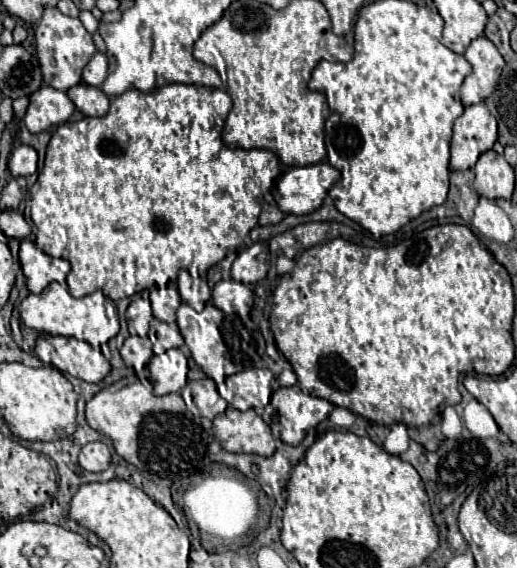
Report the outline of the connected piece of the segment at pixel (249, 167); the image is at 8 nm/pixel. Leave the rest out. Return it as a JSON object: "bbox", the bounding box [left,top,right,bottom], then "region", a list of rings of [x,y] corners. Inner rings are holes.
{"bbox":[23,84,281,300],"region":[[[167,84],[163,88],[157,88],[153,92],[139,92],[139,90],[127,90],[121,96],[115,96],[111,102],[111,108],[101,118],[83,118],[79,122],[65,122],[61,124],[55,134],[51,136],[51,142],[47,146],[47,158],[45,166],[38,173],[38,178],[33,188],[29,190],[30,200],[26,203],[23,215],[29,216],[36,228],[35,244],[49,256],[67,258],[71,262],[71,272],[67,276],[69,294],[75,298],[87,296],[95,290],[103,290],[103,294],[111,300],[121,300],[125,296],[133,296],[145,288],[161,288],[169,286],[177,281],[177,272],[185,268],[191,272],[191,276],[203,276],[207,278],[207,270],[221,262],[228,251],[237,251],[243,244],[243,240],[249,236],[251,228],[257,224],[263,204],[261,188],[267,188],[275,182],[275,178],[281,174],[279,158],[271,150],[243,150],[240,148],[227,148],[221,140],[221,130],[225,124],[225,118],[231,110],[231,98],[221,88],[207,88],[207,86],[191,86],[191,84]]]}

